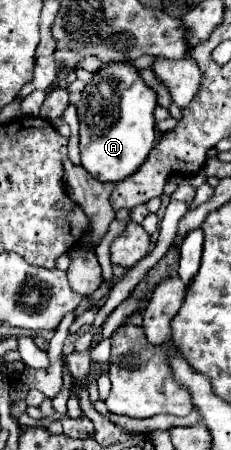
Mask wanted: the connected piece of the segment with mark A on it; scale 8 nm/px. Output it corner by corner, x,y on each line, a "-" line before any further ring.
128,62
112,64
98,74
94,74
92,82
84,88
82,100
78,102
78,118
80,118
80,160
90,176
100,182
122,182
124,178
138,172
142,162
148,158
154,146
154,108
156,98
154,92
140,80
138,70

